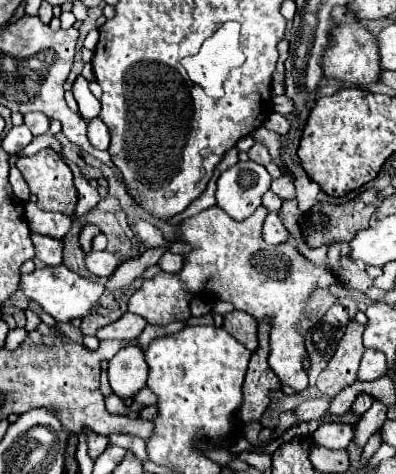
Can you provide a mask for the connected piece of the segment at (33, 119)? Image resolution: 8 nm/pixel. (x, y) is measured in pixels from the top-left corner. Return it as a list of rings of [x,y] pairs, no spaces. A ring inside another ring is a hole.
[[[29,112],[29,114],[25,114],[25,124],[33,132],[33,136],[45,134],[49,130],[49,118],[45,114],[41,114],[41,112]]]

